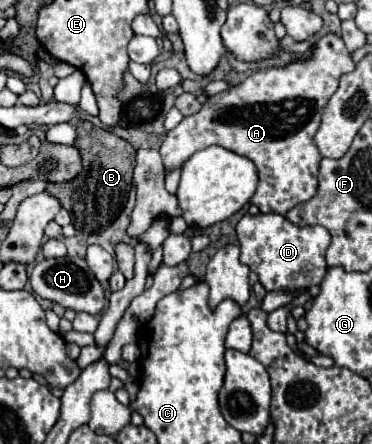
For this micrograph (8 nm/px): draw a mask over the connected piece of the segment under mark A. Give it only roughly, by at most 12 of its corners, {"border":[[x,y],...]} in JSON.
{"border":[[332,33],[168,131],[164,167],[220,145],[256,163],[250,203],[316,193],[322,109],[356,63]]}

